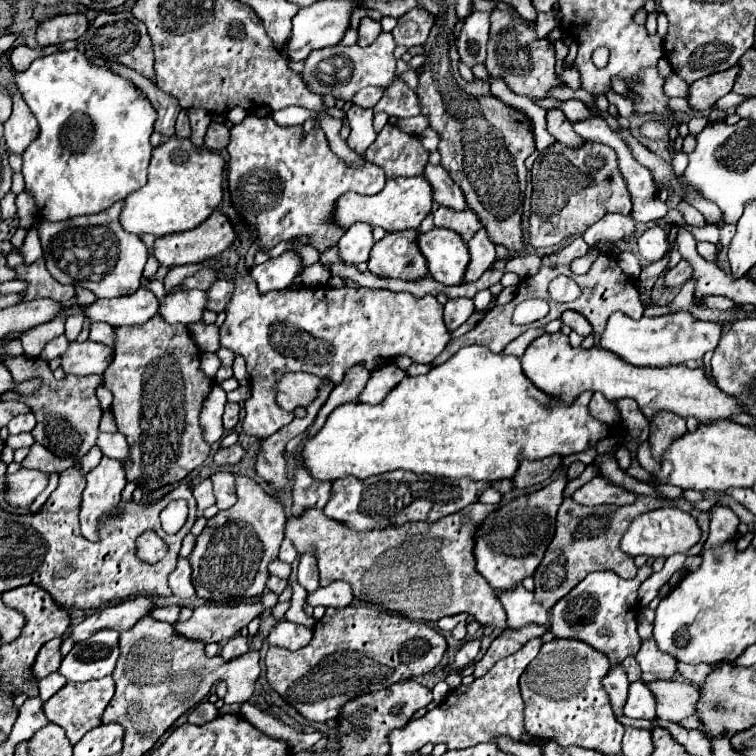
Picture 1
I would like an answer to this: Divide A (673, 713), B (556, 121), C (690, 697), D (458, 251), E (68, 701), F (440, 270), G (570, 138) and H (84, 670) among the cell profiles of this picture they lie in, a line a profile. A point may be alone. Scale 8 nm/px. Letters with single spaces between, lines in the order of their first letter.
A C
B G
D F
E
H

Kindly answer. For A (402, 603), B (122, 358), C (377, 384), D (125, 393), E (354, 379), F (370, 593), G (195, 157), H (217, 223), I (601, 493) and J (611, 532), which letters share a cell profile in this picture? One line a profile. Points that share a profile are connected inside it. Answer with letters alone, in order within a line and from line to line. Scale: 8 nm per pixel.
A F
B D
C
E
G
H
I
J

